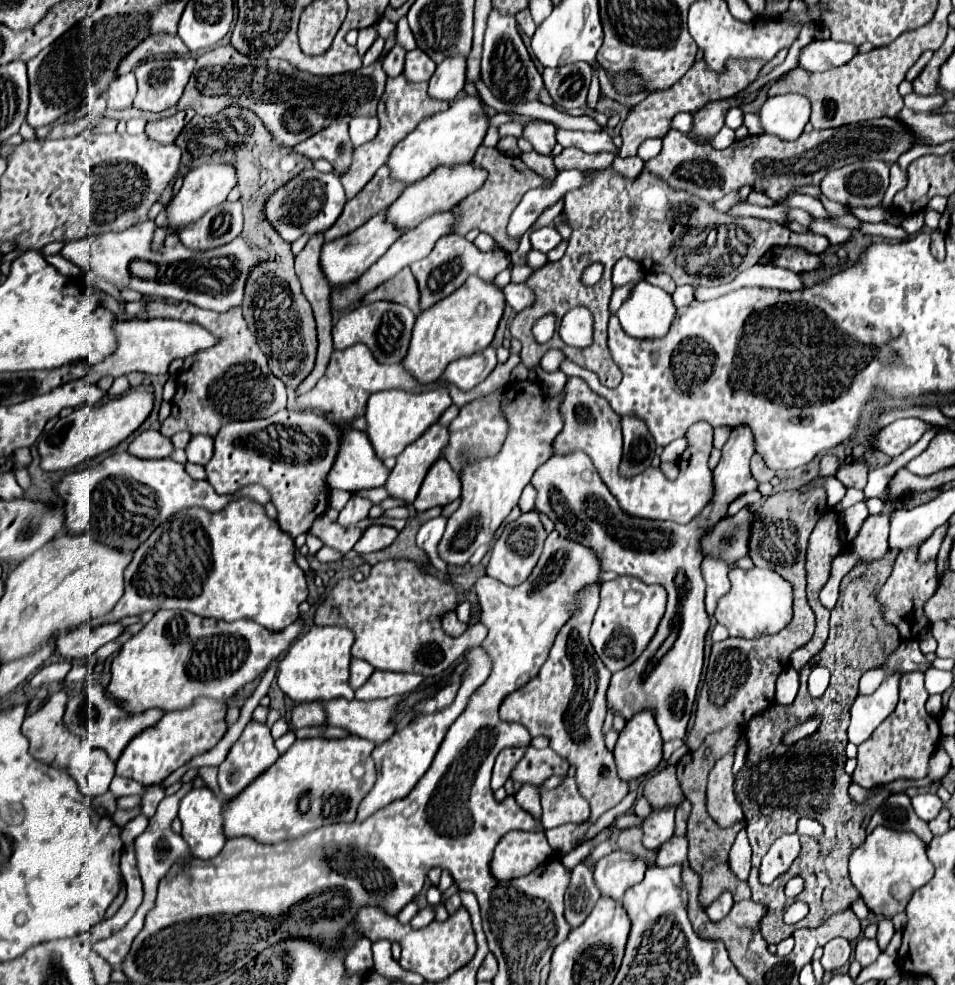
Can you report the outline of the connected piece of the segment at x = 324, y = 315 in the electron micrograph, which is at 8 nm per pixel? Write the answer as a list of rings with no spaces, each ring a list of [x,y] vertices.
[[[311,236],[307,246],[295,256],[295,272],[301,280],[301,288],[303,288],[303,294],[305,298],[309,300],[311,308],[313,308],[313,314],[315,314],[315,322],[317,322],[317,338],[319,338],[319,350],[317,350],[317,362],[315,362],[315,368],[313,372],[309,374],[309,378],[299,386],[299,394],[305,394],[309,392],[317,380],[323,376],[327,364],[329,364],[329,358],[331,358],[331,352],[335,350],[333,348],[333,340],[331,340],[331,328],[333,328],[333,314],[331,314],[331,292],[333,292],[333,286],[327,284],[327,278],[323,276],[321,268],[319,268],[319,252],[321,252],[321,246],[323,246],[323,236]]]

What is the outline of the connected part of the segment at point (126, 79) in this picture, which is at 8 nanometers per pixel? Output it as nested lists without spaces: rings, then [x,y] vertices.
[[[127,72],[123,76],[117,76],[107,90],[107,106],[109,108],[131,108],[133,98],[137,92],[137,84],[135,84],[135,74]]]

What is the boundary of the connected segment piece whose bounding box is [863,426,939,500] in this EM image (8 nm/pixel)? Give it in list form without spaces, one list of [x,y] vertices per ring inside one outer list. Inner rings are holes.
[[[931,426],[923,436],[921,436],[921,440],[915,444],[915,446],[911,446],[909,450],[905,450],[901,456],[897,456],[897,458],[893,458],[887,466],[883,466],[883,468],[877,468],[877,470],[869,470],[869,482],[867,482],[867,486],[863,488],[863,494],[865,494],[865,500],[869,500],[869,498],[883,498],[885,496],[885,488],[887,488],[887,484],[889,484],[889,476],[893,476],[899,468],[903,468],[909,460],[913,460],[915,456],[919,456],[927,446],[929,446],[929,442],[933,440],[933,436],[939,432],[939,428],[937,426]]]

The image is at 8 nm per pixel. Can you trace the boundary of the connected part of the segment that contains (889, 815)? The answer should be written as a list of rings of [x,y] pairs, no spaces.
[[[891,794],[883,802],[883,806],[873,814],[873,818],[867,826],[867,832],[871,832],[875,826],[915,832],[925,844],[929,844],[933,838],[931,830],[927,828],[927,822],[919,820],[919,816],[913,812],[911,800],[905,794]]]

